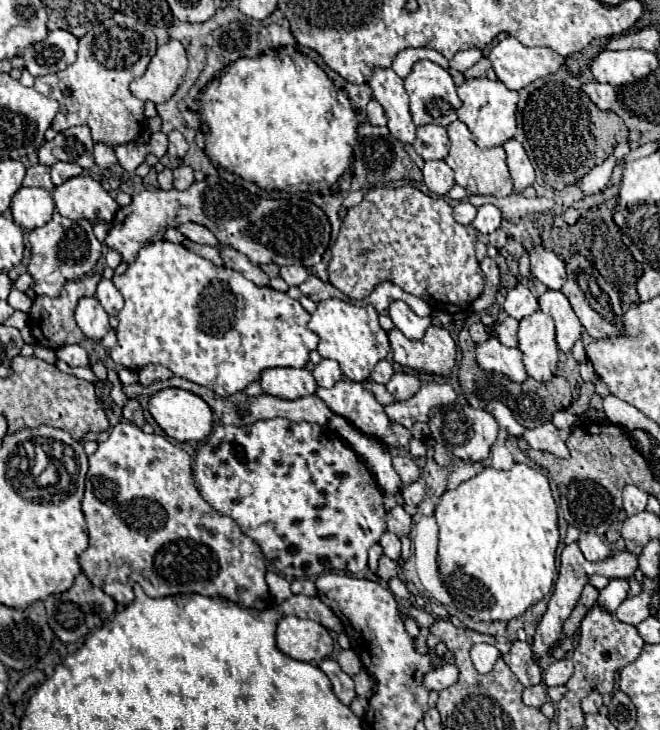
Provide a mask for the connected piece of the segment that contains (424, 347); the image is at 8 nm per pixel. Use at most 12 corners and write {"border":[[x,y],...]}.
{"border":[[430,325],[418,341],[390,329],[394,361],[422,373],[448,375],[456,343]]}

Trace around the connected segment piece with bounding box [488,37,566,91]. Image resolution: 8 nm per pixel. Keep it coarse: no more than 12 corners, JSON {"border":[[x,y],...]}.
{"border":[[506,37],[488,59],[508,89],[556,73],[564,57]]}

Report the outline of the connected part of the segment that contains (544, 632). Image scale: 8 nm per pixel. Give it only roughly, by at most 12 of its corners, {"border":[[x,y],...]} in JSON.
{"border":[[578,543],[560,557],[548,609],[534,633],[540,661],[562,635],[588,575]]}

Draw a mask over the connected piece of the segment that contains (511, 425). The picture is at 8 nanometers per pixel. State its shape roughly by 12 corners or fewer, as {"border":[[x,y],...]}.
{"border":[[488,401],[492,415],[510,435],[522,437],[526,429],[500,401]]}

